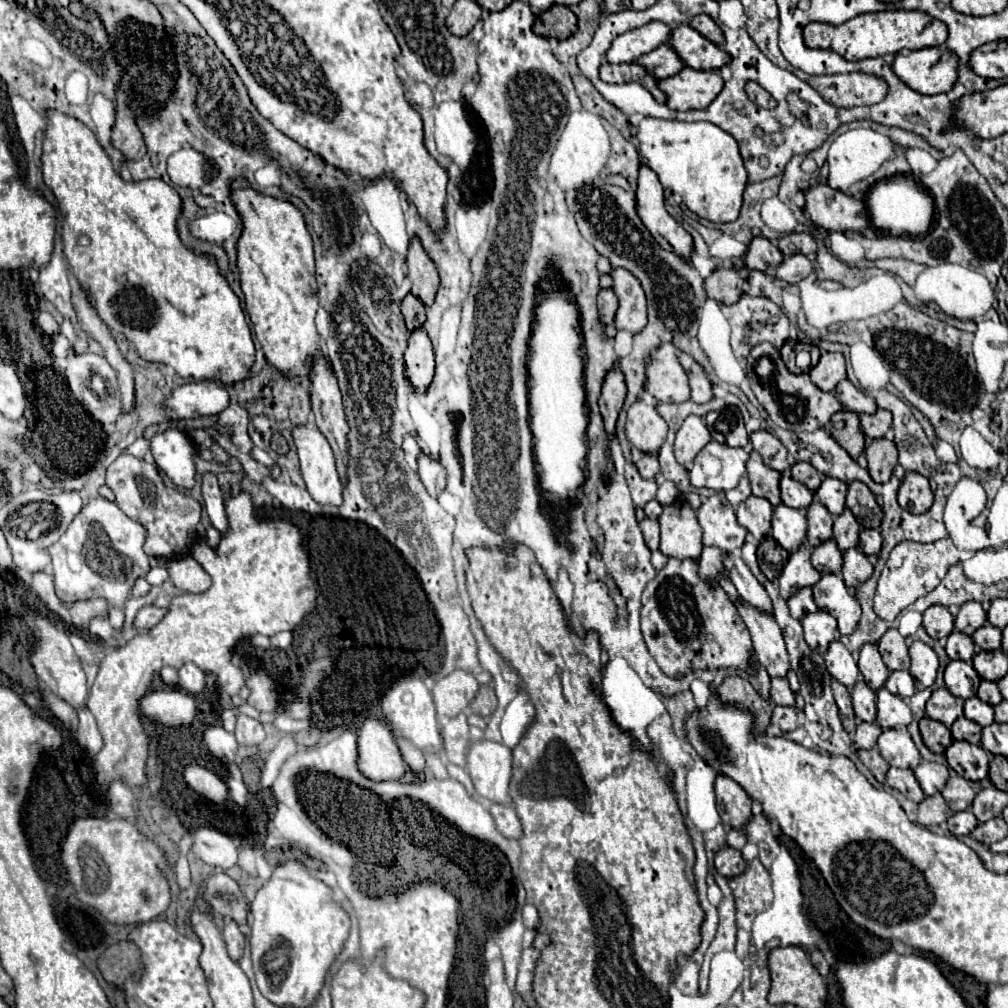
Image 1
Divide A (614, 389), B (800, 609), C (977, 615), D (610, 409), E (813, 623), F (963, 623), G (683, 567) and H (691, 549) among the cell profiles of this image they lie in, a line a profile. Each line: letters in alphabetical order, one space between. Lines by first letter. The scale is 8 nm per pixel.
A D
B
C F
E
G
H

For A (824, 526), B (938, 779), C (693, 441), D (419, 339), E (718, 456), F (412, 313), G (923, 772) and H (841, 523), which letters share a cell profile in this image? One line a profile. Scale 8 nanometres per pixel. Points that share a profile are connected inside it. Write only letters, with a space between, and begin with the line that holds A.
A
B G
C
D
E
F
H

